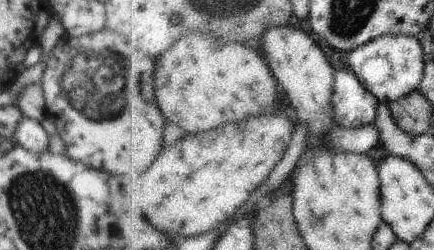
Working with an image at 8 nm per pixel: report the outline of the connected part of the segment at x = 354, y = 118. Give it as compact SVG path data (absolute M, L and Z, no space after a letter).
M353 69L338 71L334 95L334 118L339 126L362 128L375 124L380 99L367 89Z

